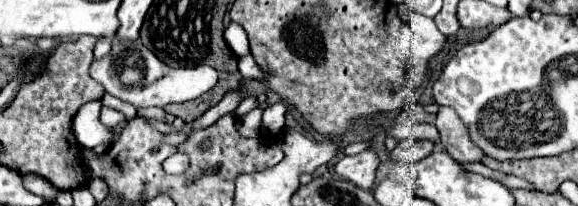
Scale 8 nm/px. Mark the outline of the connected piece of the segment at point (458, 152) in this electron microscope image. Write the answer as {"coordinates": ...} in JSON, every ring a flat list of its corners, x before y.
{"coordinates":[[441,107,437,113,435,127,439,129,441,135,441,145,447,149,447,153,457,159,459,163,479,163,485,153,471,143,469,133,463,125,463,121,457,117,457,113,449,107]]}

